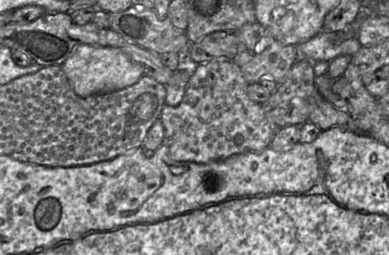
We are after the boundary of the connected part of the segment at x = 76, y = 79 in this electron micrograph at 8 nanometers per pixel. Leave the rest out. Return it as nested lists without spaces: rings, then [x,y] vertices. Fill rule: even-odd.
[[[81,45],[61,65],[73,90],[80,97],[114,92],[129,87],[140,80],[144,69],[117,48]]]

